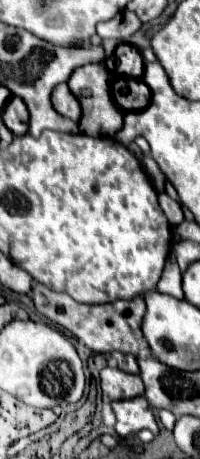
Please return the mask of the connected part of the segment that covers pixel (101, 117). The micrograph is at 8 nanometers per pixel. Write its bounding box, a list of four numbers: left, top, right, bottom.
[68,64,124,138]

